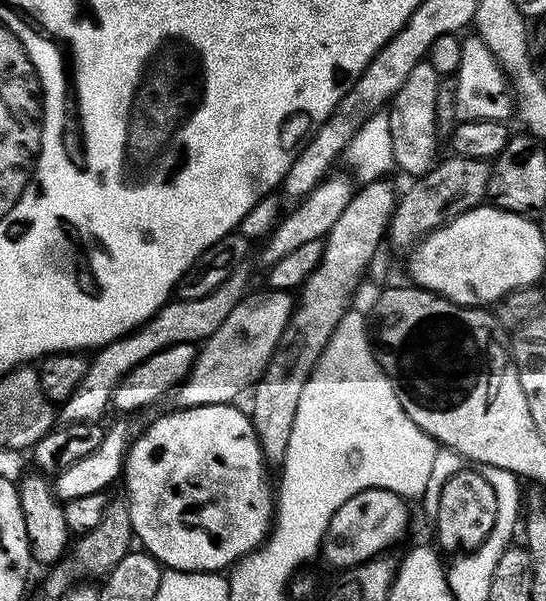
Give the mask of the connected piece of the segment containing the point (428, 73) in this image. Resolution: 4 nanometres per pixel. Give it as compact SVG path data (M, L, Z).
M428 59L420 60L415 70L407 74L407 82L403 82L401 89L393 95L391 107L387 112L390 118L394 165L398 169L401 167L409 178L419 177L429 171L439 156L437 153L439 135L435 116L435 94L440 80L441 76L437 74L435 67L429 64Z

